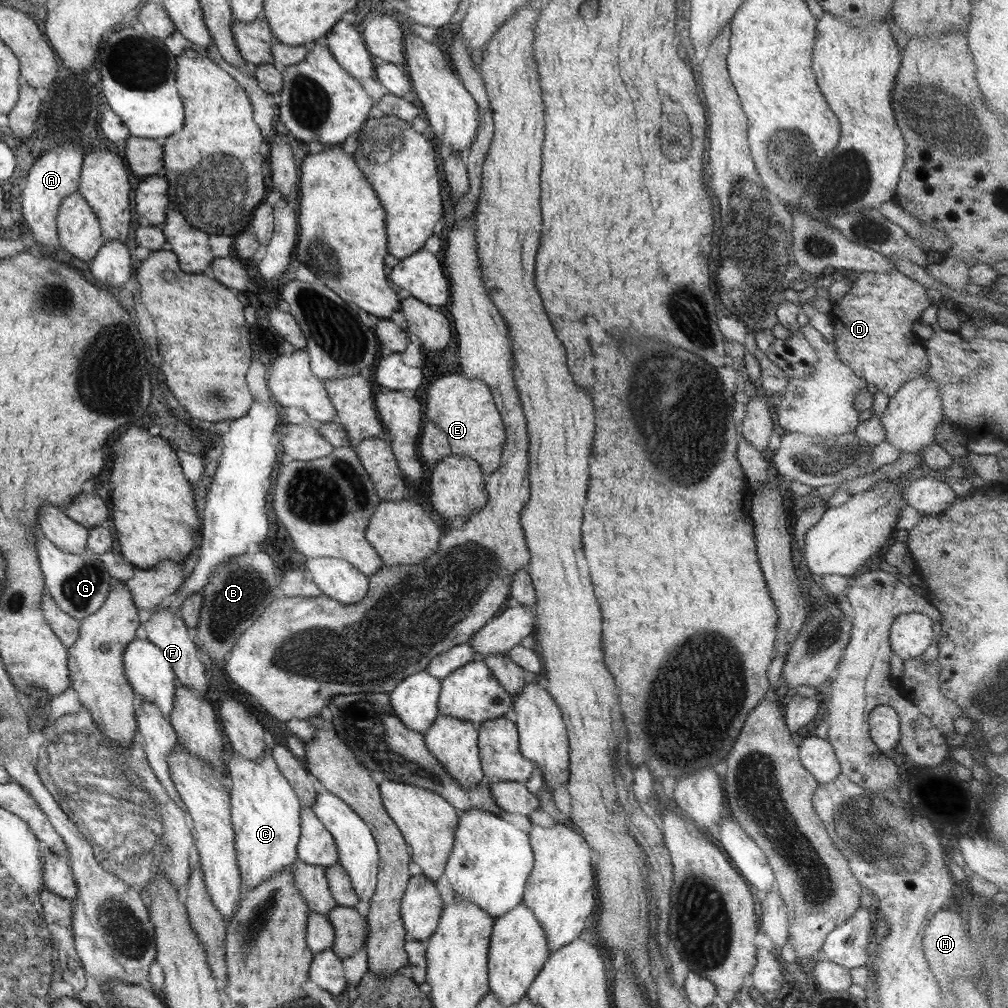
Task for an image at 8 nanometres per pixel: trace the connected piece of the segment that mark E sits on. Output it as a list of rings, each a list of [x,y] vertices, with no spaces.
[[[458,372],[440,376],[428,388],[428,402],[423,411],[424,422],[418,443],[418,454],[428,469],[450,453],[463,454],[475,460],[487,476],[500,466],[503,444],[506,442],[506,427],[503,424],[503,416],[497,409],[497,403],[494,402],[493,394],[484,382],[477,378],[470,380]]]

